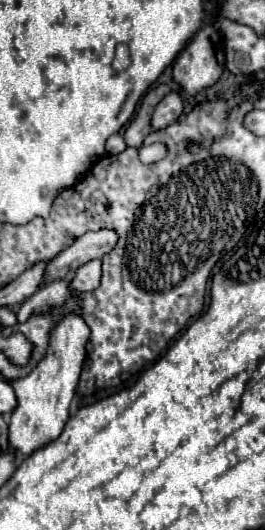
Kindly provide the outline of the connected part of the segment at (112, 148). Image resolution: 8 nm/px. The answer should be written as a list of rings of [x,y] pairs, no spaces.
[[[122,129],[118,133],[108,138],[106,145],[105,145],[105,150],[108,154],[117,155],[127,148],[127,145],[123,137],[124,131],[125,130]]]

